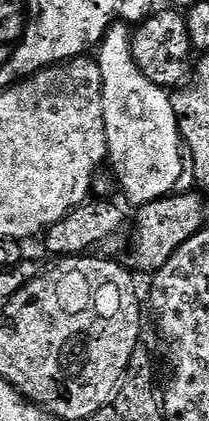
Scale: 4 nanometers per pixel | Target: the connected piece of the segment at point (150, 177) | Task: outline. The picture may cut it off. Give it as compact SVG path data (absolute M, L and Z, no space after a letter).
M115 22L105 32L105 37L98 47L97 61L100 66L100 77L103 78L103 118L104 130L107 131L107 160L114 170L112 173L119 190L122 190L128 202L133 204L132 207L138 208L147 202L157 201L162 196L174 193L187 166L172 97L166 89L151 82L139 70L133 56L132 33L132 29L126 23Z

